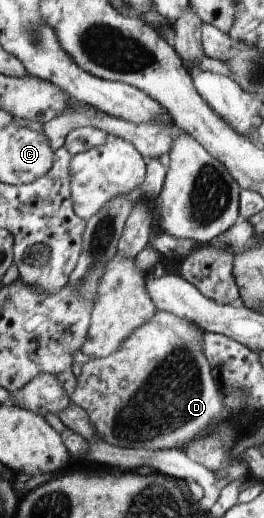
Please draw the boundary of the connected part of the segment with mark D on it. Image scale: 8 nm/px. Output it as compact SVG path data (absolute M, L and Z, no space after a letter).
M165 310L157 311L152 320L149 320L145 325L139 326L134 331L134 334L122 343L119 351L106 358L90 360L82 366L83 370L79 379L77 379L77 387L71 400L88 411L90 420L97 426L101 439L105 439L117 447L149 448L150 450L153 449L153 451L167 450L167 447L169 449L177 448L178 450L188 448L189 443L193 443L193 440L197 439L197 436L200 436L210 424L218 420L221 423L221 419L225 419L229 415L229 411L224 407L223 391L216 382L216 377L212 374L212 365L204 352L204 333L204 330L187 318L182 318L173 312L166 312Z

